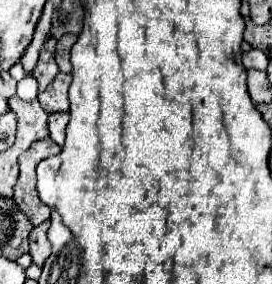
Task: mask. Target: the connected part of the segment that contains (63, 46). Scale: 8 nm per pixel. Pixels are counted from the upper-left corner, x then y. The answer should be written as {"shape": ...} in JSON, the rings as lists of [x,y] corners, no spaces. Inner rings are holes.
{"shape":[[[64,35],[62,39],[58,39],[58,45],[56,45],[56,63],[58,63],[62,73],[70,73],[72,71],[72,65],[70,65],[70,47],[74,45],[74,41],[76,41],[76,35]]]}

